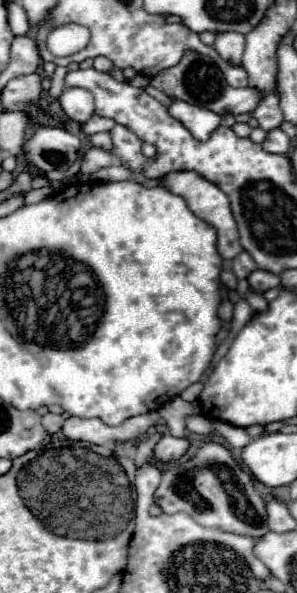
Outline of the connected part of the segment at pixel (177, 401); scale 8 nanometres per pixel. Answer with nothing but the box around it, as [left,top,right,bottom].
[159,397,193,437]

